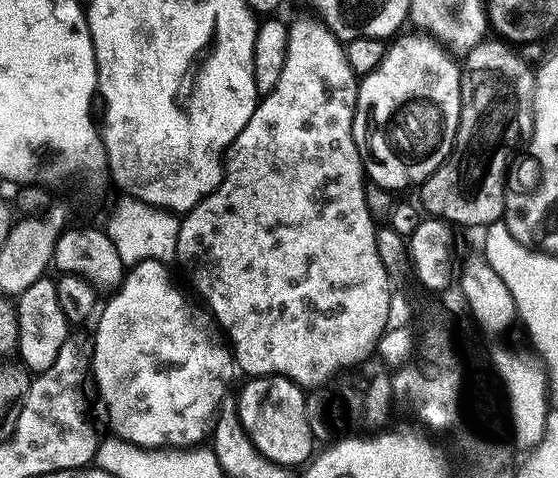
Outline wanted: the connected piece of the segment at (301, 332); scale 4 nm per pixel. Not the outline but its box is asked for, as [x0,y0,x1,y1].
[177,19,391,391]

